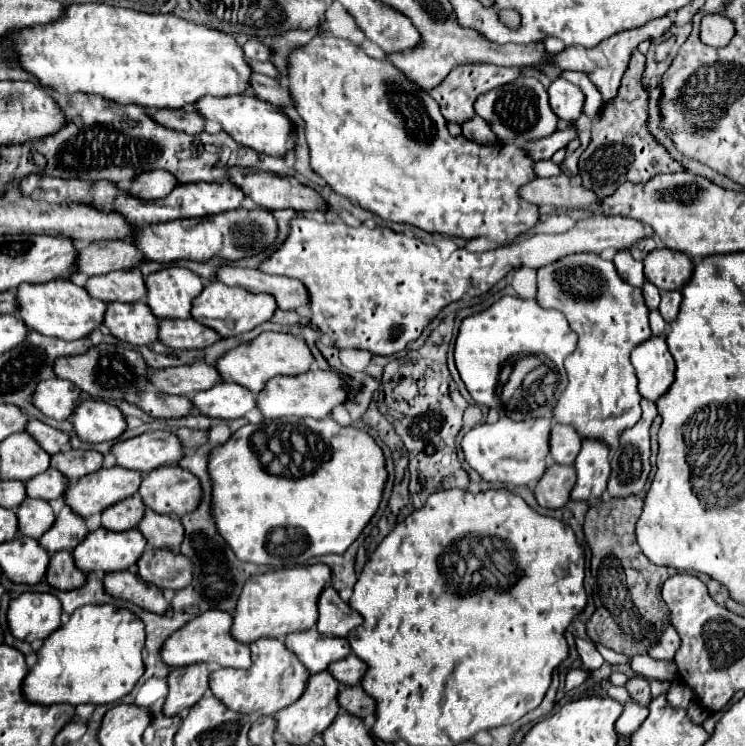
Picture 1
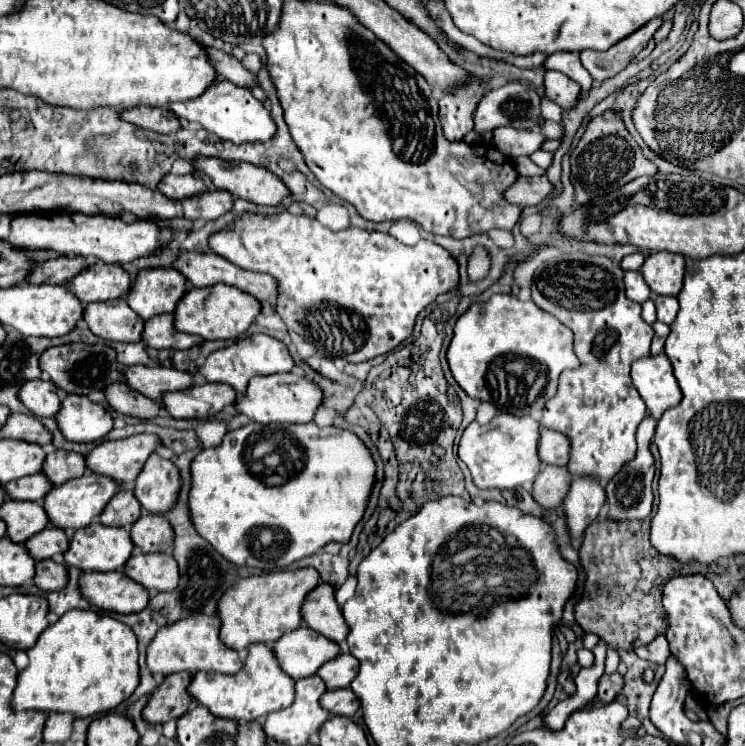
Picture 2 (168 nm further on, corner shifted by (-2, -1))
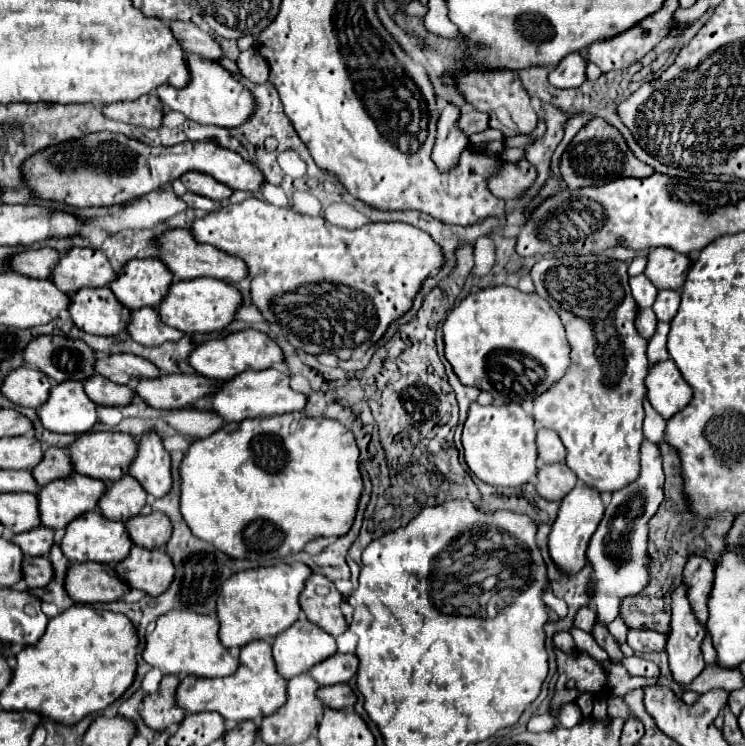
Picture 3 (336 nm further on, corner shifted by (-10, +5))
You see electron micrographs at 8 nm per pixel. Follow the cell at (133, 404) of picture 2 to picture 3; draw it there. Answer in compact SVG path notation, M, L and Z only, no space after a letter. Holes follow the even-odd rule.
M99 374L83 380L83 390L95 404L125 406L125 404L129 404L133 400L129 386L111 384L111 380L107 380L107 378L99 376Z

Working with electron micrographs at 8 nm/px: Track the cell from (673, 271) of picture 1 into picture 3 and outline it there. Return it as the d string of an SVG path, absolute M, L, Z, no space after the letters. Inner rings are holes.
M655 248L647 256L645 276L659 290L661 288L681 290L689 266L691 266L689 256L679 254L679 252L671 250L671 248Z

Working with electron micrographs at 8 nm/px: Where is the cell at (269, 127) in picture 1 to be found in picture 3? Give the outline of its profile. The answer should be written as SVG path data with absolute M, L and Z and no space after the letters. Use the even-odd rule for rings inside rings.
M185 54L185 60L189 68L189 84L185 88L173 88L167 84L157 88L157 96L167 108L183 112L189 120L197 124L215 124L223 128L235 128L251 116L255 102L251 100L251 94L247 94L247 88L243 88L243 84L239 84L231 76L231 72L203 56Z

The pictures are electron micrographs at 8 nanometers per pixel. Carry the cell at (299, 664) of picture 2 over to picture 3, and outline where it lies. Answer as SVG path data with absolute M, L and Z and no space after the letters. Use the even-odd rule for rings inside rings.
M299 616L299 620L277 634L273 642L275 668L285 680L309 672L335 652L335 638L311 624L305 616Z

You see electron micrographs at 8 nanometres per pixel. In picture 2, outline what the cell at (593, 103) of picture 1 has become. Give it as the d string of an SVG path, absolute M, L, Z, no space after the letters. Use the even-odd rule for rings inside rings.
M553 52L553 54L547 58L545 68L547 68L547 70L559 70L559 72L571 76L571 78L583 88L583 92L589 92L589 90L593 88L593 78L591 78L591 74L581 66L577 52Z

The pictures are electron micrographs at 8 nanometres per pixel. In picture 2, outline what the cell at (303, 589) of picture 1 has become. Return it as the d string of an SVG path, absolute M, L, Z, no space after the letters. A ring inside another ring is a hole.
M315 568L269 572L241 578L219 600L221 642L225 646L241 652L249 644L275 642L285 632L297 630L303 622L303 614L301 614L303 600L319 582L321 582L321 578Z

